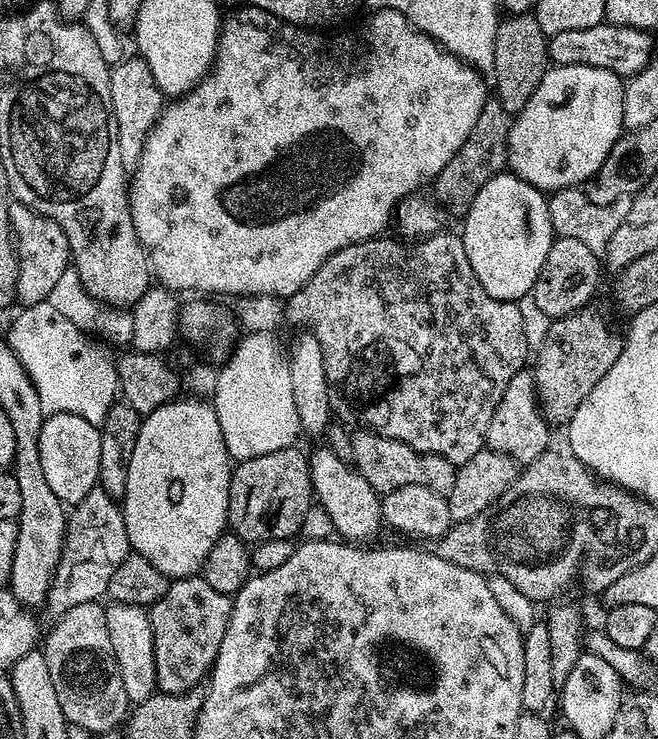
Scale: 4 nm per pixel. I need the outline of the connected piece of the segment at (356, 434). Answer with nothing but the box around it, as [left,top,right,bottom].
[352,430,457,494]

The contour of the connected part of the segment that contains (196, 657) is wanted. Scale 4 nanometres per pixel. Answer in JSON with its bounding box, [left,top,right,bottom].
[148,574,233,694]

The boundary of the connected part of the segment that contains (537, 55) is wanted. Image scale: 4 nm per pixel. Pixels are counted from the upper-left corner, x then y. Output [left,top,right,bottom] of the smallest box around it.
[492,15,550,114]

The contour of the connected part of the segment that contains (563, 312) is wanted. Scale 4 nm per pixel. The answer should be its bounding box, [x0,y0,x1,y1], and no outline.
[530,236,602,318]

